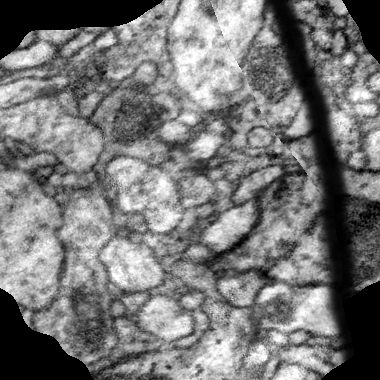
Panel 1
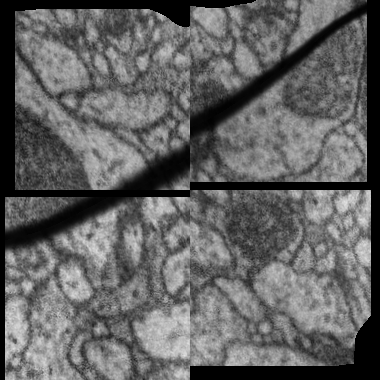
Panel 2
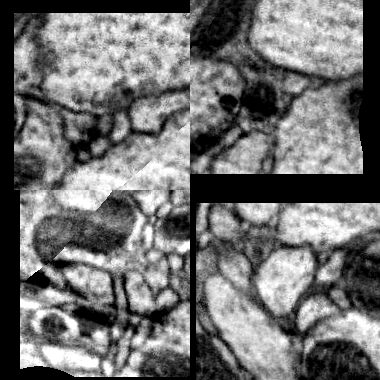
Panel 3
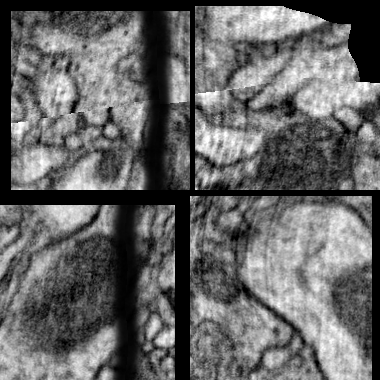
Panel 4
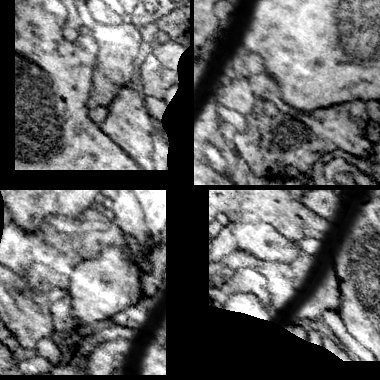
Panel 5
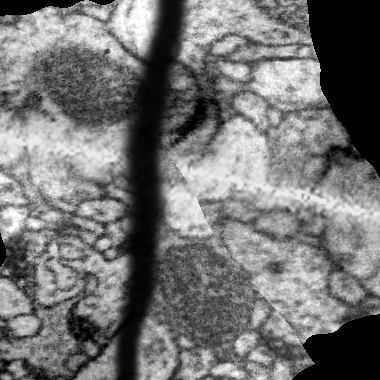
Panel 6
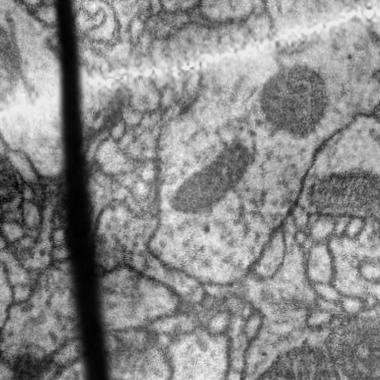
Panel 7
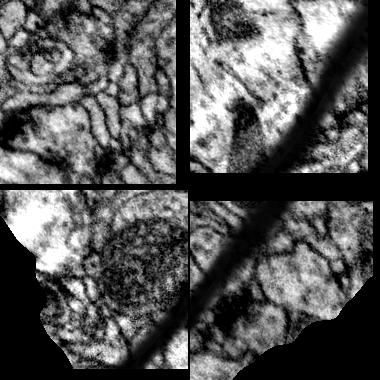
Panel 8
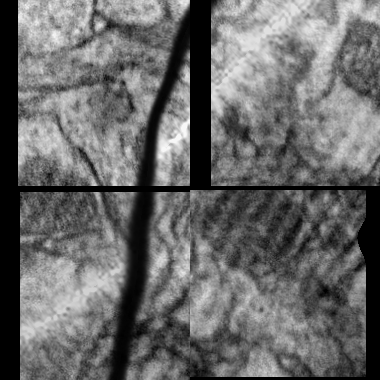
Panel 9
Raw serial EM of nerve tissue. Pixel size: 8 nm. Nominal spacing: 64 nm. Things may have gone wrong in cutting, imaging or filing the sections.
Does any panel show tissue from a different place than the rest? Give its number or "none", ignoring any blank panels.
3

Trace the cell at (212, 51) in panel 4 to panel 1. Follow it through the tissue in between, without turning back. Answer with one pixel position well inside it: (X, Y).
(74, 332)

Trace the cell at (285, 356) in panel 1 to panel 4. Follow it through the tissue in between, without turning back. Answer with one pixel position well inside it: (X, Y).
(29, 165)

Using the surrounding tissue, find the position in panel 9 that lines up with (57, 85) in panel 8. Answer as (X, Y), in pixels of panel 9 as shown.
(231, 28)

